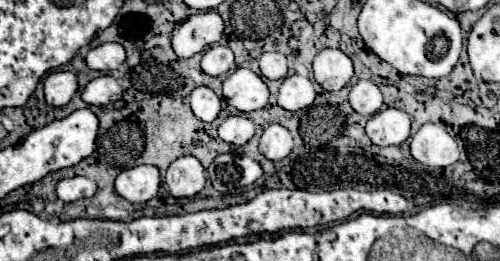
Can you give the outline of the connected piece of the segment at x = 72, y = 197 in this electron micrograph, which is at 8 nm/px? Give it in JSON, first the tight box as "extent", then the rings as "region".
{"extent":[57,177,97,203],"region":[[[71,177],[71,179],[59,181],[59,185],[57,185],[57,197],[63,203],[93,197],[95,191],[97,191],[97,183],[89,177]]]}

